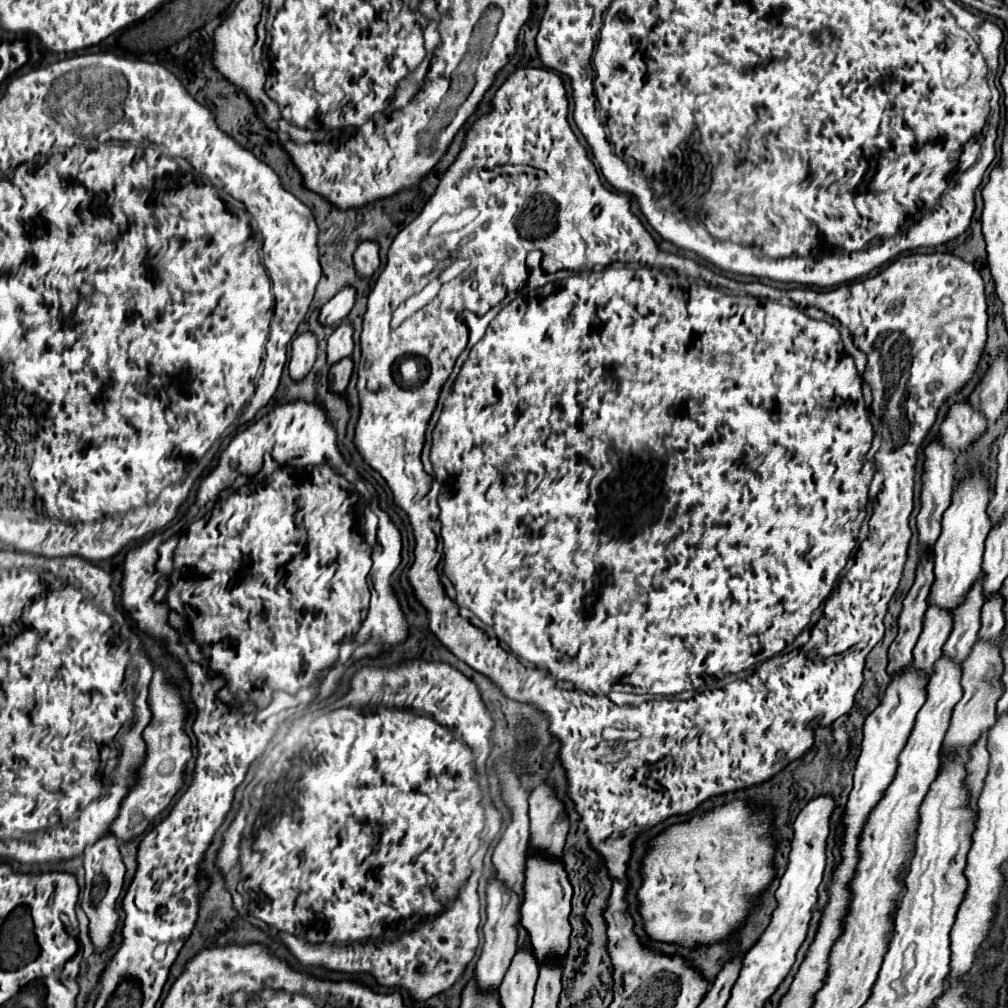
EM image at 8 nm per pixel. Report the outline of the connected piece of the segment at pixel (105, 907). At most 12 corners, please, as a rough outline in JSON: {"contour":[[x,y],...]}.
{"contour":[[117,836],[85,848],[81,908],[95,948],[117,928],[125,864]]}

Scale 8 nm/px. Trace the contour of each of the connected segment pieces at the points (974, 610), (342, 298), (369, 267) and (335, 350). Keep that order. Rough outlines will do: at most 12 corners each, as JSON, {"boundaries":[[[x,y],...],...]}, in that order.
{"boundaries":[[[981,578],[965,596],[943,648],[959,664],[981,628]],[[343,288],[321,308],[321,322],[339,324],[355,304],[355,288]],[[365,240],[353,254],[355,268],[369,278],[381,264],[379,244]],[[345,320],[329,338],[333,364],[353,352],[353,324]]]}

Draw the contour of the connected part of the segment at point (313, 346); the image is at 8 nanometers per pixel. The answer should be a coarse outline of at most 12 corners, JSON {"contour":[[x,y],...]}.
{"contour":[[317,336],[293,340],[289,376],[301,380],[317,360]]}

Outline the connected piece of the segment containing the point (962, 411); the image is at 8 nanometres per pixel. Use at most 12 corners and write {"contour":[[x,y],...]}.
{"contour":[[969,400],[949,406],[941,436],[963,452],[985,432],[985,414]]}

